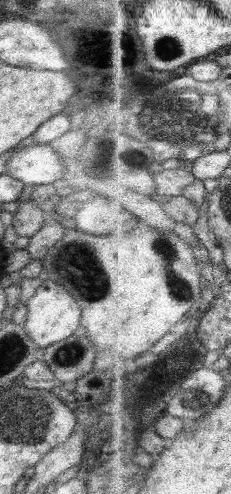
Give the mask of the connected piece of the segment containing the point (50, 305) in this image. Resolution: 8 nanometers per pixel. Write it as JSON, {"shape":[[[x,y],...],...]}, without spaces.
{"shape":[[[43,278],[42,283],[26,302],[28,316],[24,325],[30,340],[41,350],[58,341],[71,337],[81,325],[81,310],[78,303],[60,283]]]}

